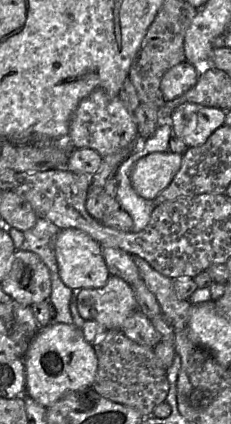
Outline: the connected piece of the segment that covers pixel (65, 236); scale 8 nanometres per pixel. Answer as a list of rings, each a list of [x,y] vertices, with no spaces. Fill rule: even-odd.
[[[61,229],[55,240],[55,256],[63,283],[74,289],[101,288],[109,277],[102,246],[78,229]]]

